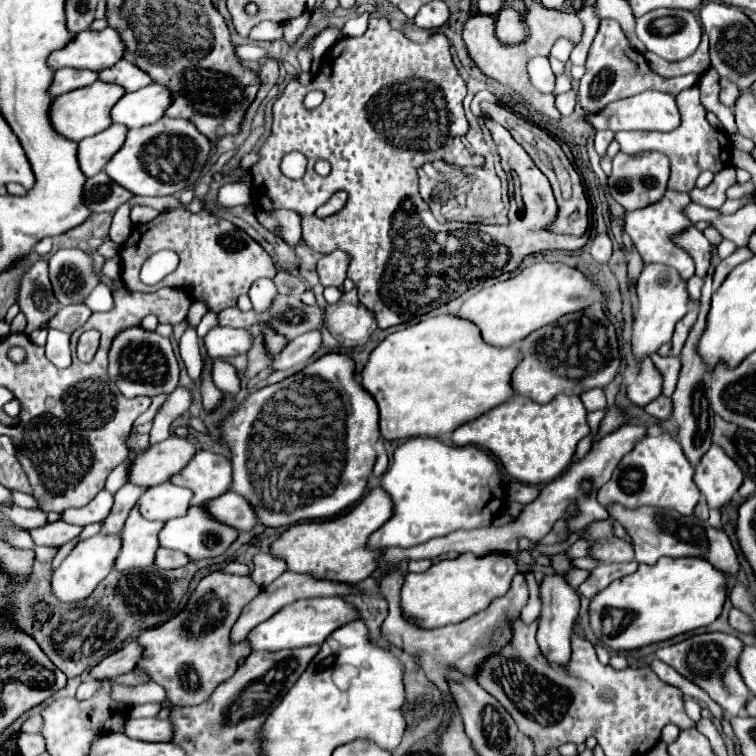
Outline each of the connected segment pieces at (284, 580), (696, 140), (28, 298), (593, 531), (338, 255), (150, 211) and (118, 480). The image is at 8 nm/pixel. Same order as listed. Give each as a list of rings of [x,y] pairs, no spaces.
[[[284,572],[284,574],[278,576],[272,584],[268,584],[266,588],[262,588],[260,594],[258,594],[250,604],[244,606],[240,618],[236,620],[236,624],[234,624],[232,630],[230,630],[230,642],[234,642],[234,644],[242,642],[242,640],[246,638],[248,630],[252,630],[252,628],[258,626],[260,622],[264,622],[266,618],[270,618],[272,614],[276,614],[276,610],[280,610],[282,606],[292,604],[292,602],[296,602],[296,600],[300,600],[300,598],[340,596],[340,594],[350,594],[350,592],[352,592],[352,588],[350,588],[350,586],[344,586],[344,584],[340,584],[340,582],[320,582],[320,580],[316,580],[316,578],[308,576],[308,574],[292,574],[292,572]]]
[[[692,86],[676,96],[678,110],[682,116],[682,122],[676,130],[672,132],[618,132],[616,140],[620,144],[620,150],[628,156],[636,156],[640,152],[662,152],[670,158],[670,180],[668,188],[674,192],[692,192],[696,186],[696,178],[700,172],[710,170],[710,172],[720,172],[724,166],[730,164],[732,156],[732,142],[724,130],[712,128],[706,120],[706,110],[700,104],[700,90],[698,86]]]
[[[40,260],[36,262],[30,272],[22,278],[20,294],[18,294],[20,310],[26,314],[26,334],[46,326],[50,318],[58,312],[60,302],[56,300],[50,280],[48,280],[48,262]]]
[[[610,520],[594,522],[586,530],[586,540],[598,540],[592,548],[592,556],[598,558],[600,562],[610,564],[610,562],[630,562],[632,560],[632,546],[612,534]]]
[[[332,252],[324,255],[319,260],[316,271],[322,286],[336,286],[340,288],[346,280],[346,268],[348,268],[348,254],[344,252]]]
[[[136,206],[136,208],[132,208],[132,214],[130,214],[134,224],[148,224],[156,216],[158,216],[158,212],[154,208],[148,208],[148,206]]]
[[[130,458],[124,462],[124,464],[120,464],[120,466],[116,466],[112,472],[110,472],[110,476],[108,476],[108,480],[106,480],[106,490],[108,492],[116,492],[116,490],[120,490],[124,484],[126,484],[126,474],[128,474],[128,462],[130,462]]]

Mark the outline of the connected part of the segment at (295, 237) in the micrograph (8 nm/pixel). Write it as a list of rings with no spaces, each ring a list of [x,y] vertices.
[[[258,210],[256,218],[266,230],[282,228],[282,240],[288,242],[290,246],[296,246],[300,242],[302,218],[298,212],[294,212],[294,210],[274,210],[274,212]]]

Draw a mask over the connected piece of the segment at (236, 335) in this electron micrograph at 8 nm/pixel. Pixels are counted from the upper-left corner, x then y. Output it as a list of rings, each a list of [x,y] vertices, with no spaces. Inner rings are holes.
[[[214,326],[204,338],[204,348],[210,358],[226,358],[244,354],[250,348],[250,334],[244,328],[228,328],[228,326]]]

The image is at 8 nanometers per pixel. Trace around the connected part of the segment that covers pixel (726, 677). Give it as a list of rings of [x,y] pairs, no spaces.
[[[710,632],[710,634],[698,634],[684,642],[660,648],[656,656],[672,666],[676,672],[680,672],[684,678],[700,686],[714,702],[722,706],[722,710],[728,716],[740,716],[744,714],[748,700],[752,698],[752,692],[744,686],[744,680],[738,672],[738,656],[744,650],[744,642],[738,636],[724,634],[724,632]]]

